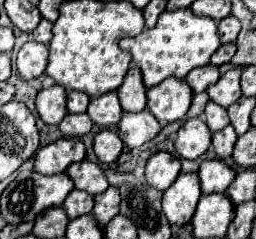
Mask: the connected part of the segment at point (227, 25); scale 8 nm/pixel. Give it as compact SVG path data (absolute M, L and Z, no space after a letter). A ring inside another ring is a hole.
M226 16L224 20L218 22L218 32L220 32L220 40L222 44L226 42L234 42L238 32L240 32L240 20L234 16Z

